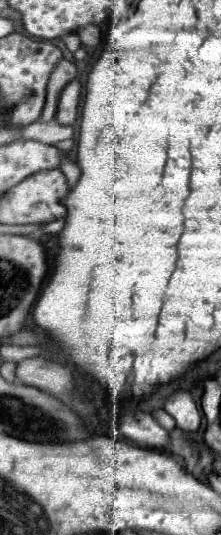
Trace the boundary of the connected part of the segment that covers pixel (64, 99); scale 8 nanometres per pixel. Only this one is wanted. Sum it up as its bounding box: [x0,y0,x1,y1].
[56,79,80,125]

